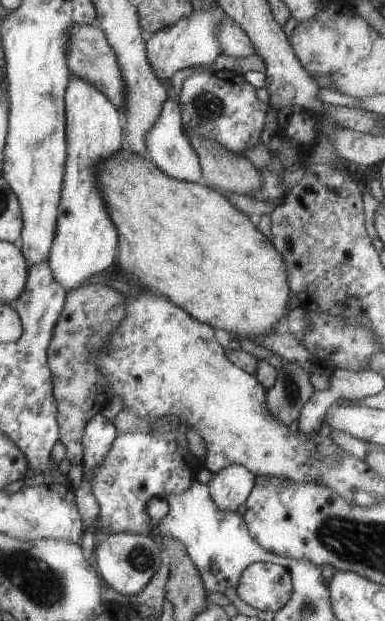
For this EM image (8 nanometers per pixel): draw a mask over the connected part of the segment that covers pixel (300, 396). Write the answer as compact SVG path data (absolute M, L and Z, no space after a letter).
M281 362L283 366L281 369L276 370L275 381L273 385L266 390L265 398L266 407L269 408L269 411L288 427L298 418L301 406L307 401L313 389L311 388L311 383L308 381L309 373L303 371L302 367L292 364L291 362Z

